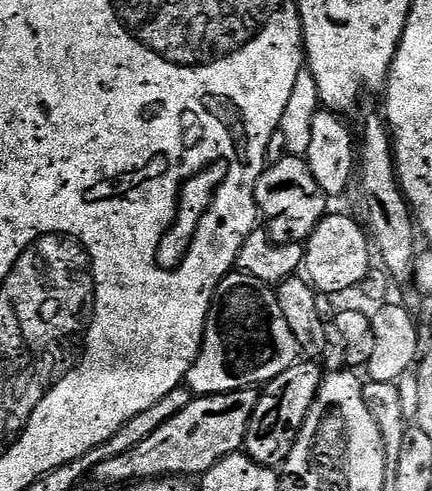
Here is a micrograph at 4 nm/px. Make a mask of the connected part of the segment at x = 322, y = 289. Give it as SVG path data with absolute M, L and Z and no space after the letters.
M330 212L319 223L319 227L315 227L308 241L304 242L303 273L318 294L334 295L333 293L345 293L348 289L356 290L371 273L371 264L369 265L371 241L366 230L358 222L357 225L351 218L344 217L341 213Z

